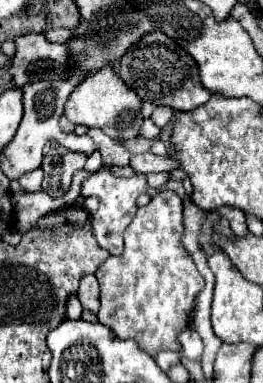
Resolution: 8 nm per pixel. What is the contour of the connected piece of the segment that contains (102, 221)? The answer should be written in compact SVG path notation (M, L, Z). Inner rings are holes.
M101 167L99 171L91 173L83 181L83 195L85 197L97 197L99 199L99 209L91 215L91 227L97 243L107 249L111 255L121 255L123 253L123 231L135 217L135 201L141 193L149 191L147 177L143 173L135 173L131 177L117 177L109 171L109 167Z

